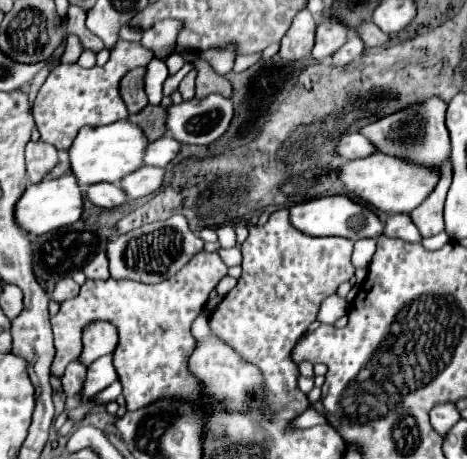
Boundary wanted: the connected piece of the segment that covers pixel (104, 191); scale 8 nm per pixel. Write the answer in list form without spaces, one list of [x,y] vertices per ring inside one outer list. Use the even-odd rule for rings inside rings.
[[[99,182],[89,186],[87,198],[101,208],[117,208],[127,202],[127,194],[119,188],[119,184],[111,184],[111,182]]]

